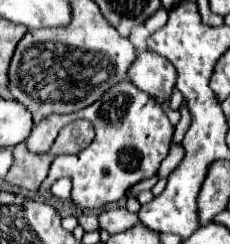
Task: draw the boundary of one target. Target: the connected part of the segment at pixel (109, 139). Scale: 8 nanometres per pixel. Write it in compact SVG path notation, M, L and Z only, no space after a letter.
M128 77L110 87L96 103L88 105L86 109L80 109L70 115L48 115L46 119L42 119L42 123L36 125L26 139L28 149L34 153L50 151L58 131L76 119L92 121L96 129L94 141L78 155L58 155L52 161L50 173L40 185L40 189L48 191L56 179L68 177L72 181L72 201L78 207L100 209L112 201L118 201L120 197L124 197L126 189L130 189L142 179L154 177L160 169L162 159L170 151L174 125L158 107L158 101L148 93L140 91Z

